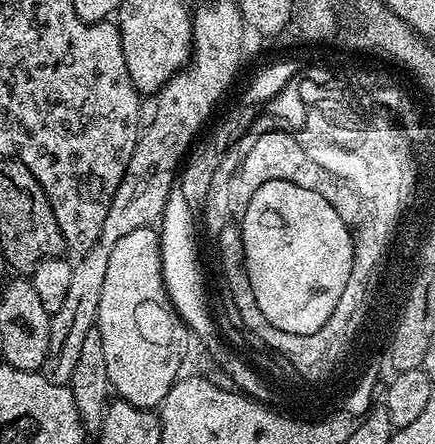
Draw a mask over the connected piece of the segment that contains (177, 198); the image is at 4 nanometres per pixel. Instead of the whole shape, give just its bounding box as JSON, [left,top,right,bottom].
[158,185,259,396]

